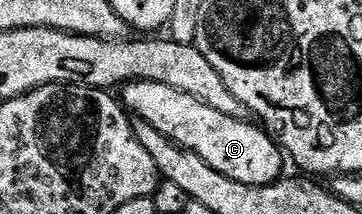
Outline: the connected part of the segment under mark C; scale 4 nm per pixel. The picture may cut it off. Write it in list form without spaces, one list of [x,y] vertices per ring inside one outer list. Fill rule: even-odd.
[[[155,81],[126,83],[120,88],[119,99],[130,116],[147,121],[147,125],[159,129],[171,141],[203,157],[215,173],[223,173],[231,181],[266,187],[282,178],[283,152],[273,136],[254,122],[227,117],[227,113],[218,113],[211,105],[203,105],[203,101],[187,93]]]

